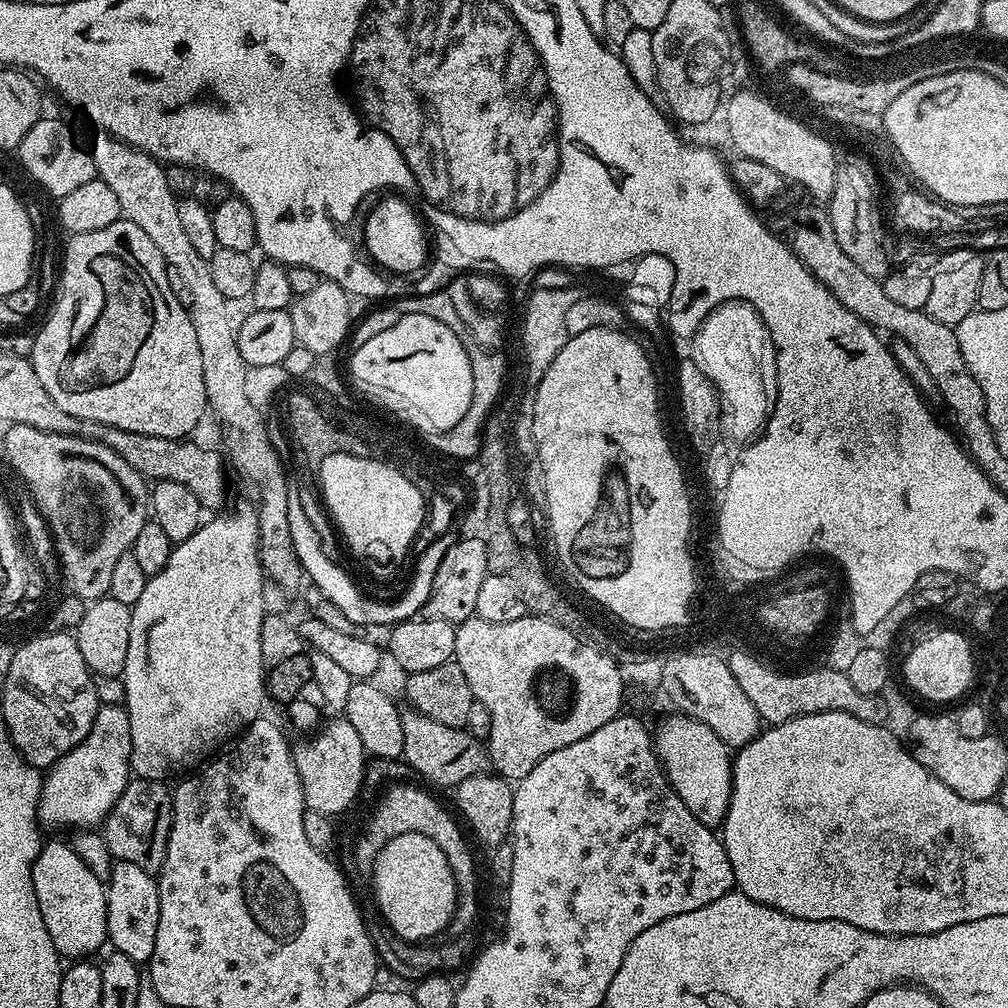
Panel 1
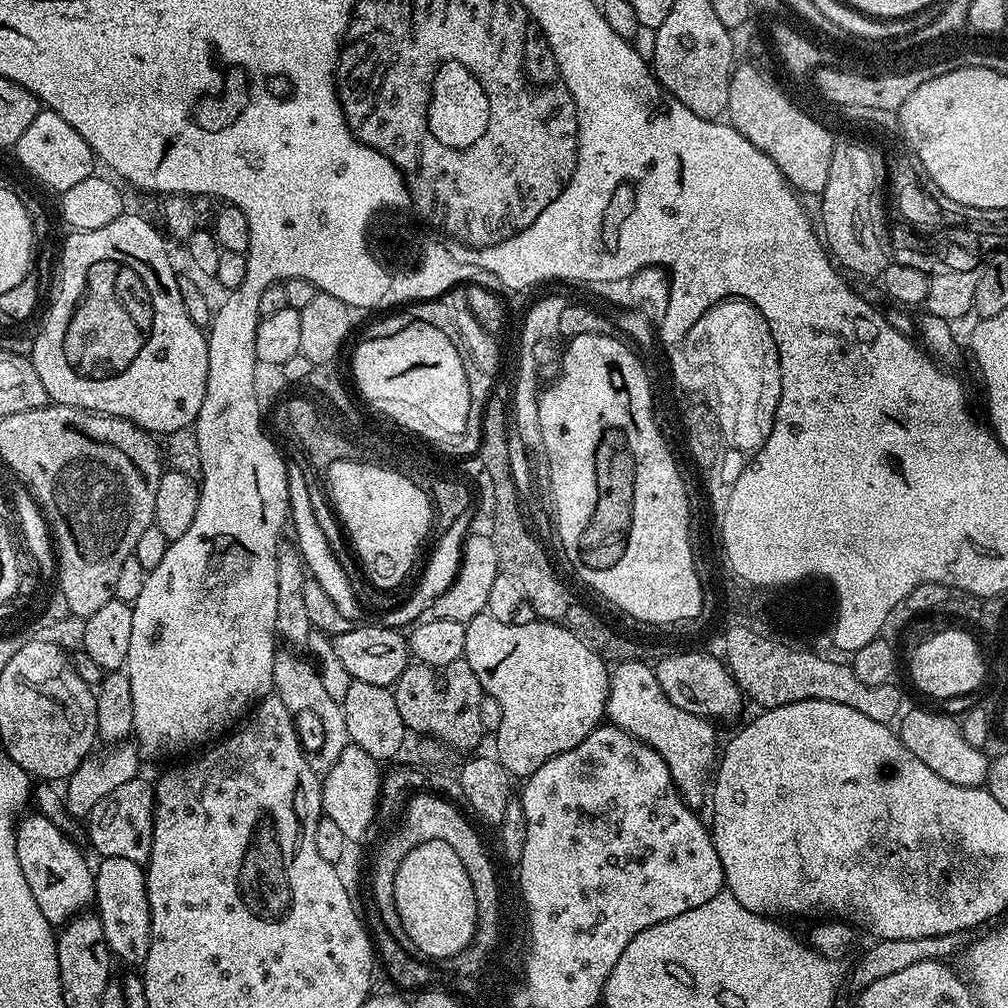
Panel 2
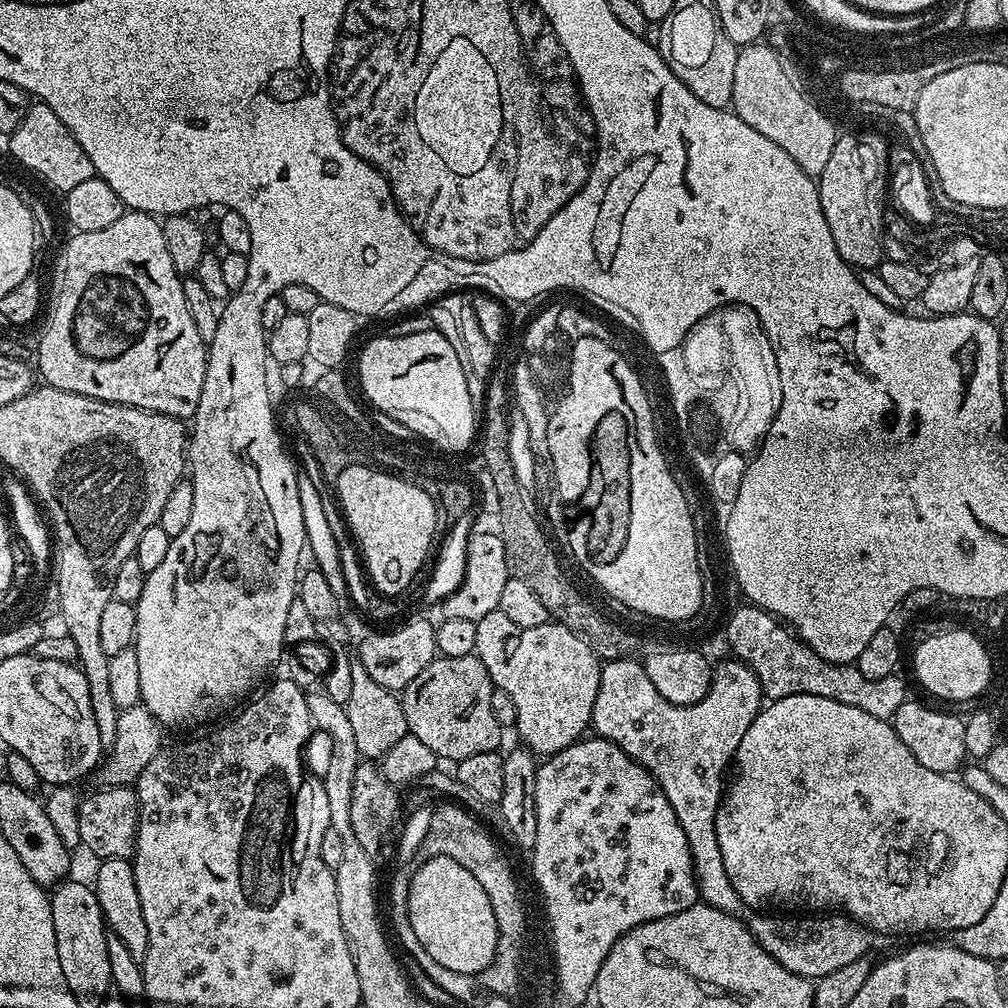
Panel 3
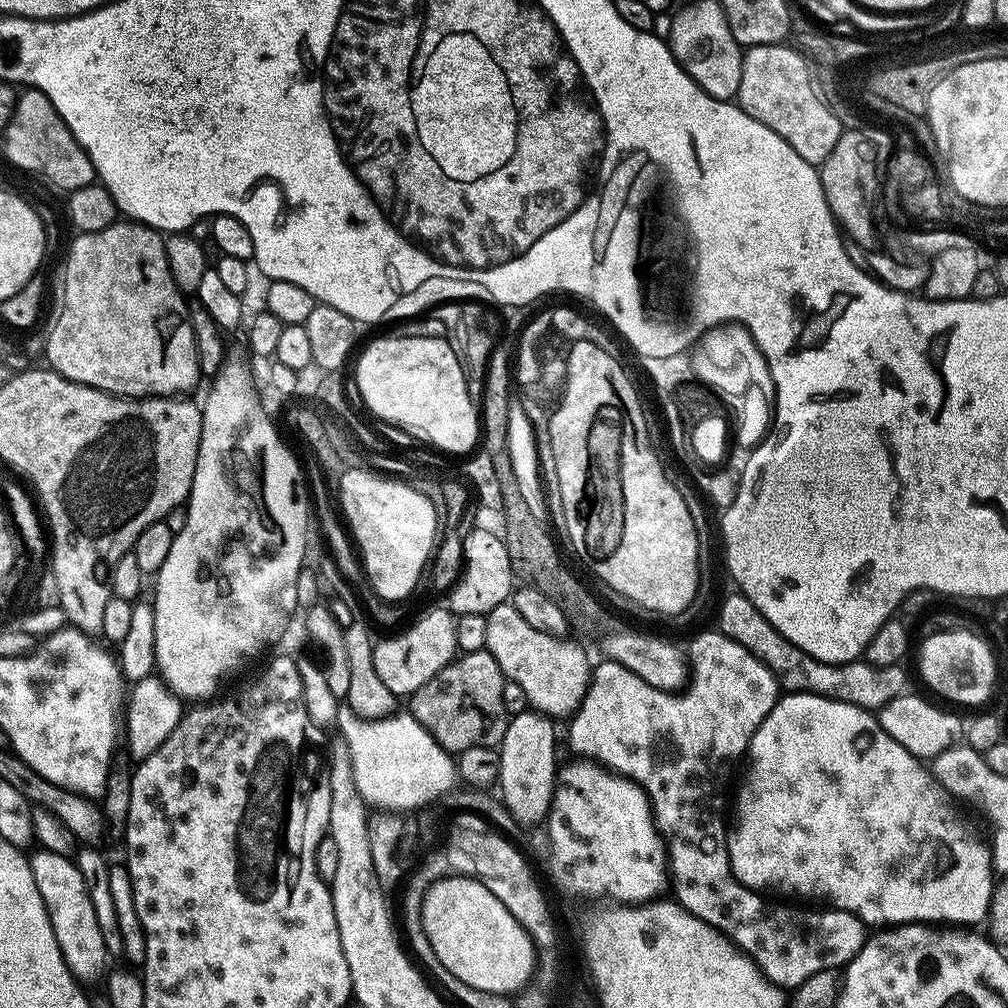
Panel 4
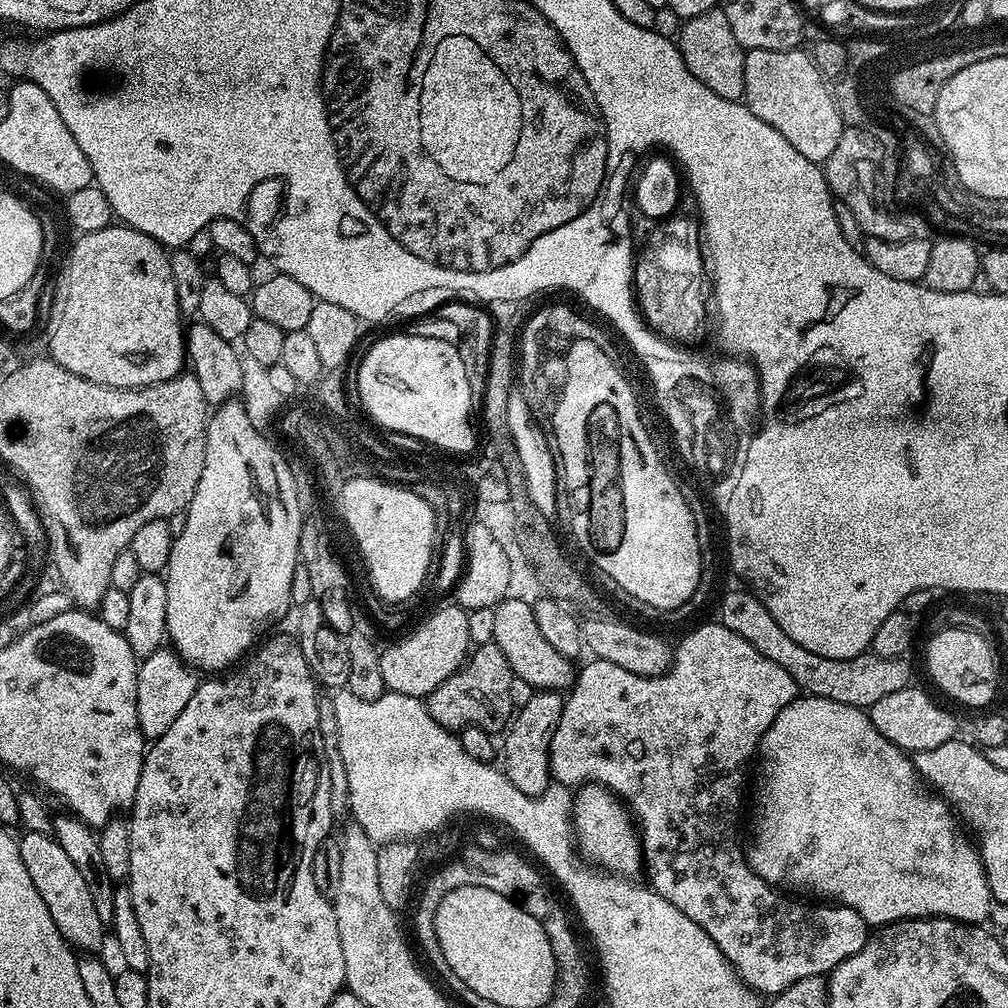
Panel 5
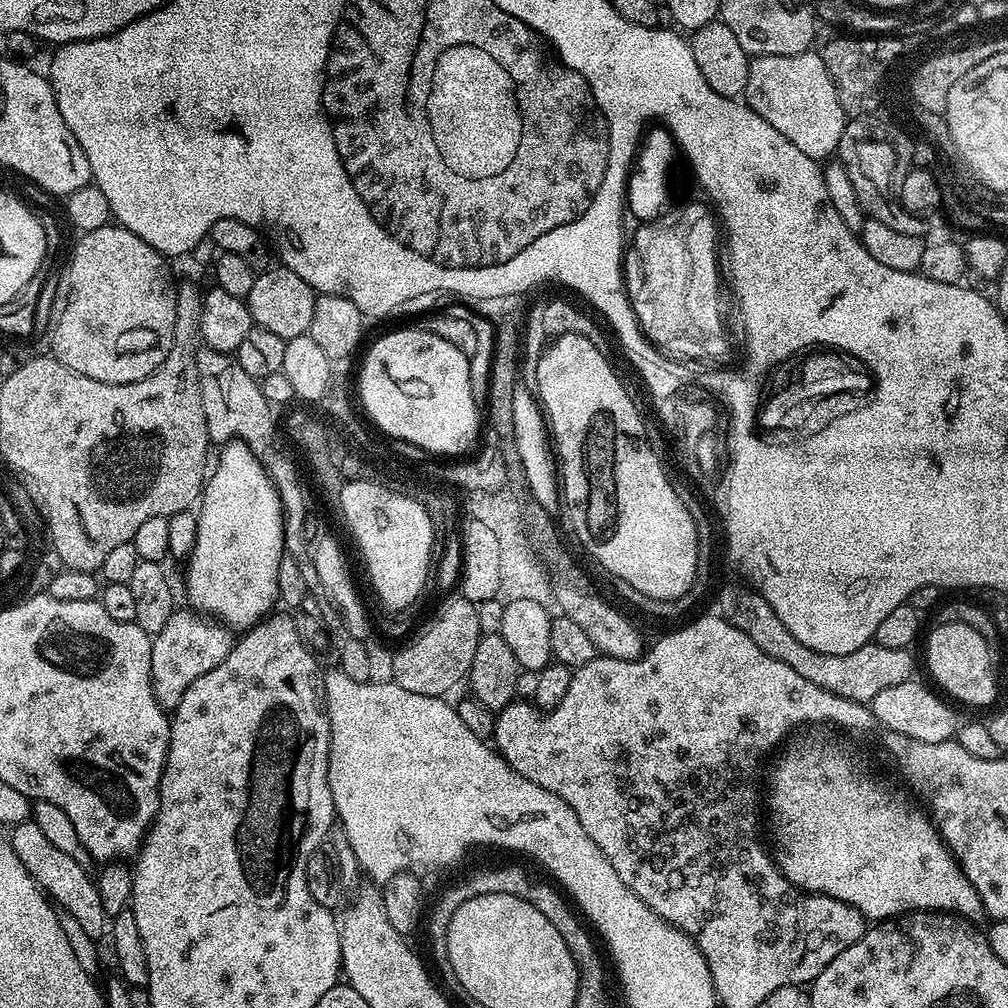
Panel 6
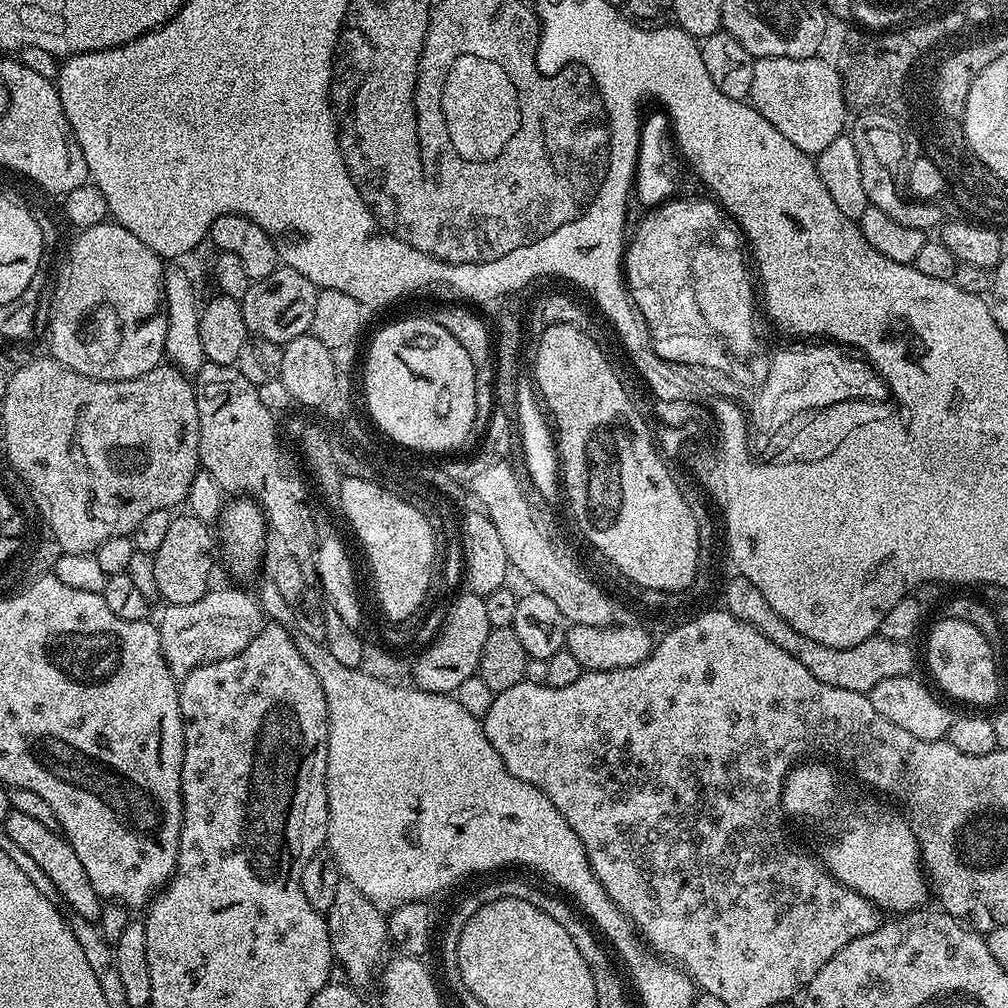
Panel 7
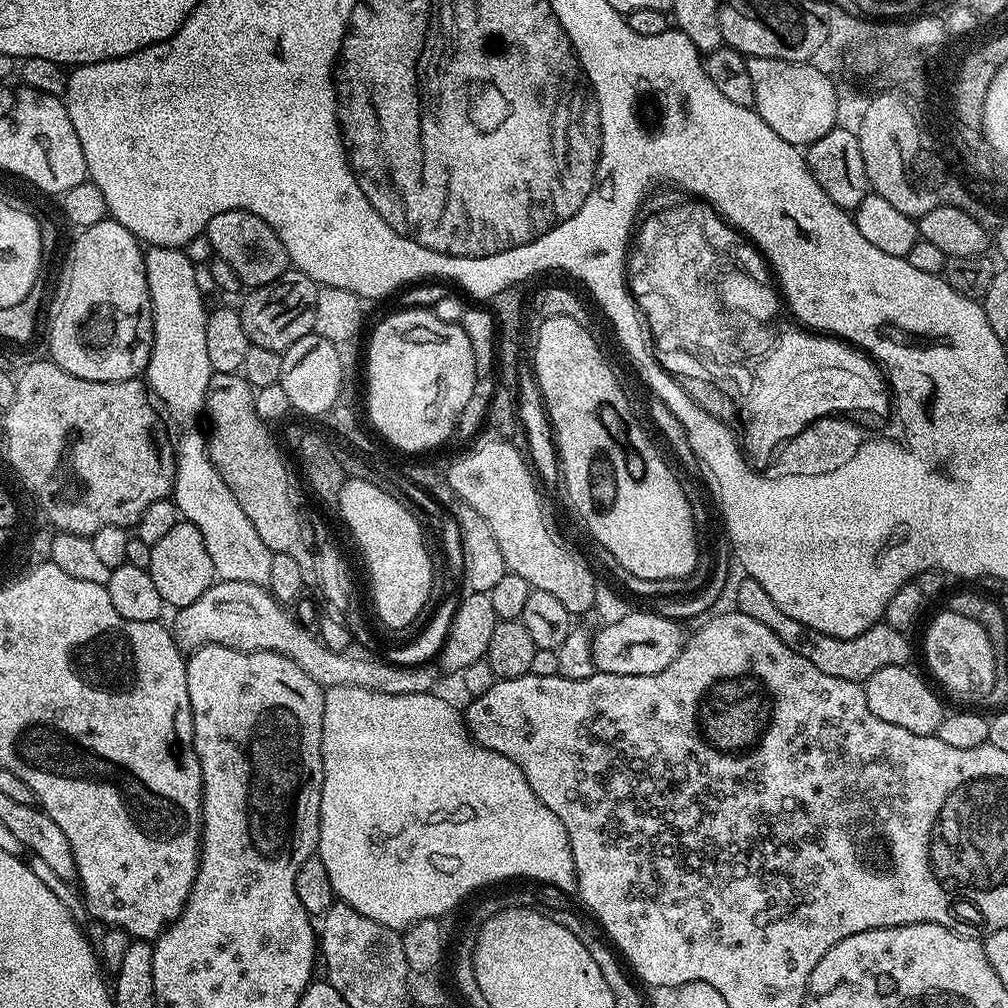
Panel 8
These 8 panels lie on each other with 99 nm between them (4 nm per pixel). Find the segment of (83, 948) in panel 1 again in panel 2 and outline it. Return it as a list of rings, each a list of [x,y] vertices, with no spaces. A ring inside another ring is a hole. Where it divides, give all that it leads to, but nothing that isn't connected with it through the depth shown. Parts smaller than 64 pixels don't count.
[[[25,815],[16,825],[18,866],[22,866],[30,894],[34,894],[34,902],[38,902],[38,910],[42,910],[46,922],[63,926],[81,915],[87,904],[89,907],[93,903],[96,895],[94,868],[91,863],[88,865],[87,858],[76,845],[79,843],[73,837],[65,836],[58,826],[54,826],[54,822],[50,822],[50,818],[31,815]]]

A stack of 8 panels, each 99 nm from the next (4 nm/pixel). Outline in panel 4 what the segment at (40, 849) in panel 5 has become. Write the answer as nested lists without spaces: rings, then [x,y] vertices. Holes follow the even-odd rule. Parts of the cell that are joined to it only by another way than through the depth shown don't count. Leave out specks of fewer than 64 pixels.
[[[43,850],[31,853],[30,863],[38,894],[42,894],[42,902],[50,918],[50,926],[54,926],[54,938],[58,938],[58,950],[62,950],[62,958],[70,974],[81,982],[99,981],[109,967],[110,957],[106,942],[102,942],[102,930],[98,930],[94,902],[90,902],[90,890],[86,886],[86,878],[82,878],[82,870],[78,870],[72,856]]]

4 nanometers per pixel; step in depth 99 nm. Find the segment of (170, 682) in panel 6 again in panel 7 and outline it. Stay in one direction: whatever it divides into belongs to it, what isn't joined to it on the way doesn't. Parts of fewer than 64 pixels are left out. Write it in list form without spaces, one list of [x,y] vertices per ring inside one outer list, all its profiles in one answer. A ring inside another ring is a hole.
[[[213,587],[198,602],[169,604],[158,619],[162,654],[170,666],[173,676],[189,676],[198,666],[222,658],[230,658],[250,642],[259,632],[265,631],[266,619],[260,604],[248,592],[240,588]]]

